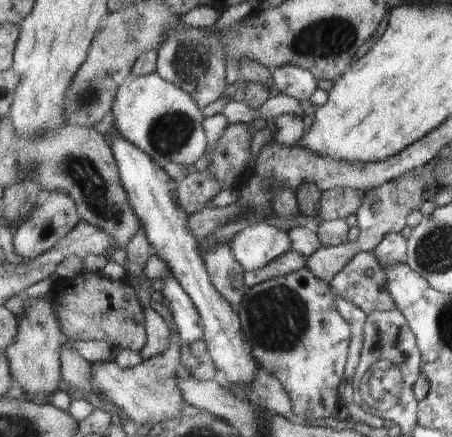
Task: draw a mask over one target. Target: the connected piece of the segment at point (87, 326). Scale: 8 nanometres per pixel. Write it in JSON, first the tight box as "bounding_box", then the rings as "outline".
{"bounding_box":[52,271,147,353],"outline":[[[82,271],[73,278],[62,278],[55,286],[52,298],[55,315],[70,340],[106,340],[120,349],[139,353],[147,343],[145,312],[137,292],[126,282],[110,280],[100,274]]]}

